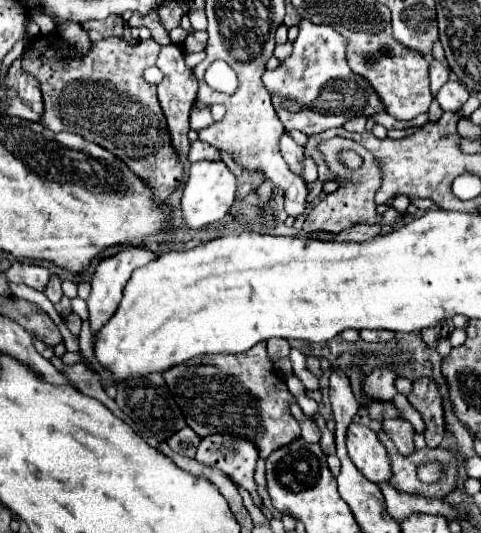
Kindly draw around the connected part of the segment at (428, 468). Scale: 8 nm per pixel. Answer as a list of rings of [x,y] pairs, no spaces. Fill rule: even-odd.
[[[433,462],[419,466],[417,475],[421,481],[426,483],[439,482],[442,470],[439,463]]]

